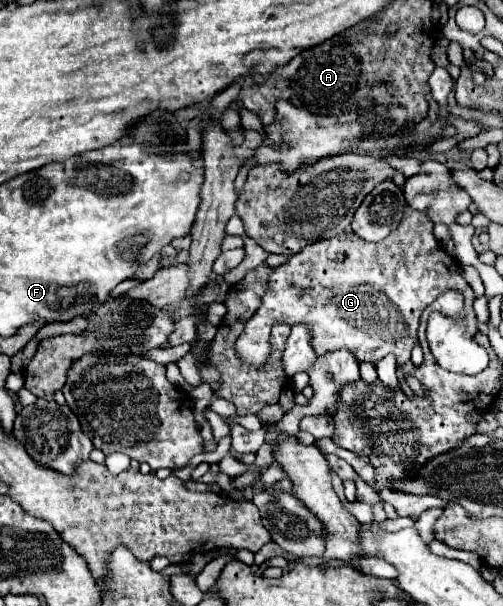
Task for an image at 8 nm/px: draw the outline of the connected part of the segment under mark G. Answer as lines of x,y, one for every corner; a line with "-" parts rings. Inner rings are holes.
406,207
398,229
380,241
380,245
368,245
348,231
306,245
300,253
288,257
270,273
268,291
262,295
260,309
236,341
238,357
246,363
266,363
270,329
278,323
288,323
308,325
312,349
316,349
318,355
346,347
360,363
378,363
384,355
394,353
398,365
402,365
410,359
410,349
416,343
422,311
448,289
456,289
464,295
468,331
478,333
472,309
474,293
460,275
456,259
448,255
432,235
432,227
434,223
426,213
-
338,253
344,255
342,261
336,261

